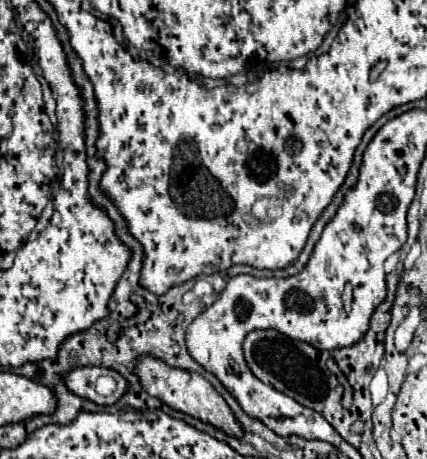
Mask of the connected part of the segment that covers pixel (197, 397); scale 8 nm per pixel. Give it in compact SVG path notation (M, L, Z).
M143 356L139 358L139 364L135 368L143 388L159 398L161 402L165 402L169 408L173 410L179 410L183 414L189 414L193 418L199 418L201 422L205 424L211 424L215 426L217 430L223 430L227 436L233 436L233 438L243 438L245 436L245 428L239 424L239 420L233 416L231 408L227 406L227 402L223 400L223 396L197 372L187 372L187 370L177 370L177 368L171 368L167 366L165 362L157 360L157 358L151 358L151 356Z

